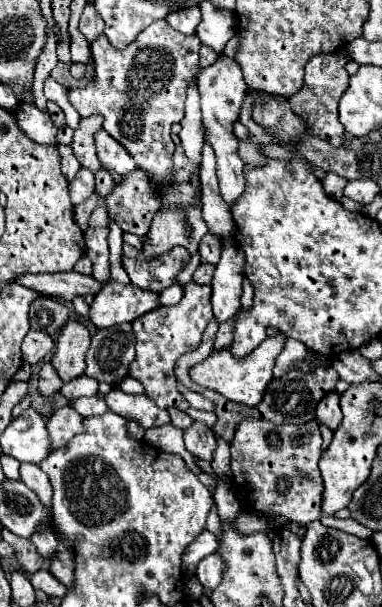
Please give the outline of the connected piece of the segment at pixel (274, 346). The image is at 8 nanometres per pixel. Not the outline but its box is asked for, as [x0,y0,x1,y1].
[189,332,287,406]

